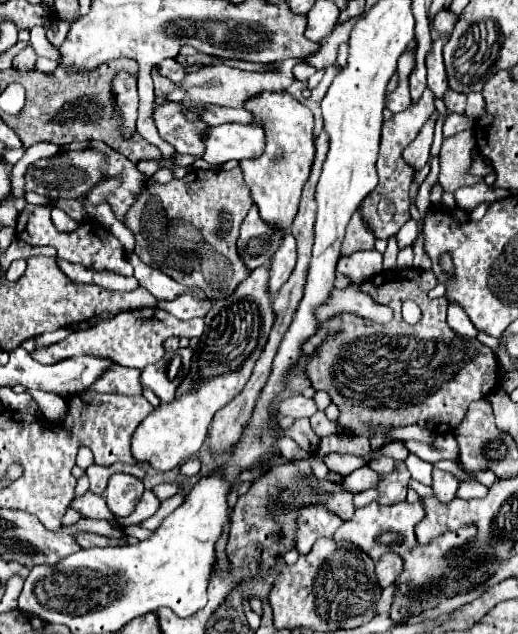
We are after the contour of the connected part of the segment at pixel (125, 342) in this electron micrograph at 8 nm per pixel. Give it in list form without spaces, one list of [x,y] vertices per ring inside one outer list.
[[[141,309],[141,311],[127,311],[127,313],[119,313],[113,319],[105,319],[99,321],[97,325],[93,325],[91,329],[85,331],[73,331],[69,337],[65,337],[61,343],[55,343],[51,347],[43,347],[43,349],[35,349],[31,353],[31,357],[39,363],[51,365],[57,363],[61,359],[73,357],[73,355],[93,355],[93,357],[105,357],[111,359],[117,365],[125,365],[125,367],[145,367],[149,363],[157,363],[165,349],[163,349],[163,341],[167,337],[201,337],[203,333],[203,319],[189,319],[189,321],[181,321],[173,315],[155,315],[155,309]]]

